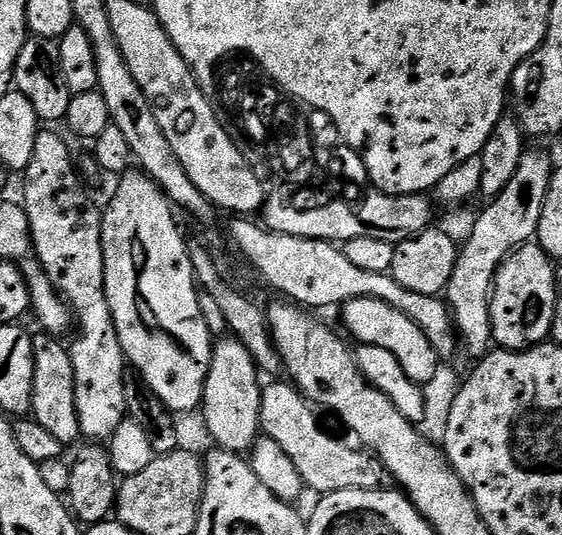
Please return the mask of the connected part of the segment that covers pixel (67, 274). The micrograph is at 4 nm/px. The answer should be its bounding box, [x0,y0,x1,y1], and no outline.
[21,128,128,443]

